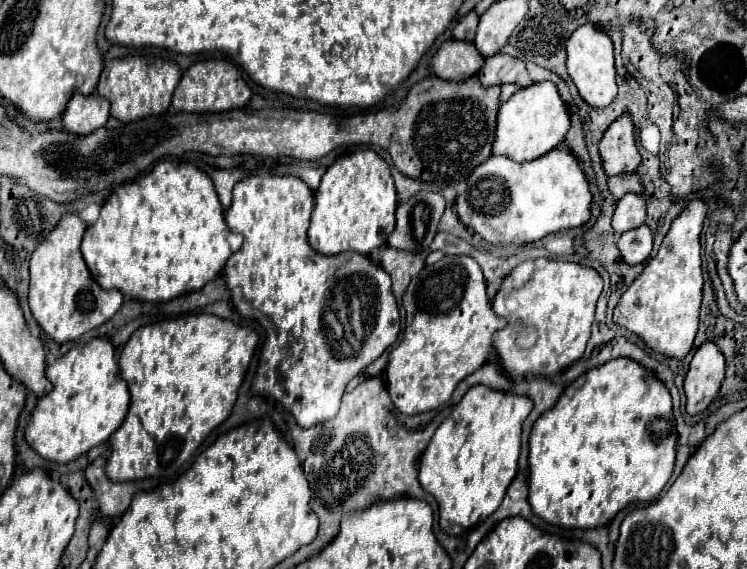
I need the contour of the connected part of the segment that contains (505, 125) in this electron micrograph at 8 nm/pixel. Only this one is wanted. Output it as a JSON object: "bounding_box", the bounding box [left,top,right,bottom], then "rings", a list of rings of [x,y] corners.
{"bounding_box":[494,83,570,161],"rings":[[[534,83],[530,87],[520,89],[506,103],[500,105],[498,125],[496,125],[496,143],[494,155],[508,155],[516,161],[532,161],[540,155],[546,155],[554,147],[558,147],[566,133],[570,131],[570,113],[566,103],[562,101],[554,83]]]}

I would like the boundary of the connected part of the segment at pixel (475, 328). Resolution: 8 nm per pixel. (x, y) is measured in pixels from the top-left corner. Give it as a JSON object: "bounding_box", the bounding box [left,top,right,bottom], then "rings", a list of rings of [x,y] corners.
{"bounding_box":[386,255,506,415],"rings":[[[448,255],[434,265],[426,265],[422,273],[410,281],[404,293],[404,309],[406,309],[404,337],[400,345],[390,353],[386,379],[388,379],[388,393],[396,409],[404,415],[416,415],[432,411],[438,405],[446,403],[456,385],[486,363],[486,359],[494,349],[492,335],[506,327],[506,319],[494,313],[492,303],[486,295],[486,281],[482,269],[472,257],[466,255]]]}

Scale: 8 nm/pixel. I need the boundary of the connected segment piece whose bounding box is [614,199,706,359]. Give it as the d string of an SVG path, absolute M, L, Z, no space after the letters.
M694 199L672 221L658 255L626 289L614 309L614 323L638 335L650 349L668 357L682 359L690 353L698 333L698 317L702 305L702 261L700 261L700 231L706 219L706 203Z

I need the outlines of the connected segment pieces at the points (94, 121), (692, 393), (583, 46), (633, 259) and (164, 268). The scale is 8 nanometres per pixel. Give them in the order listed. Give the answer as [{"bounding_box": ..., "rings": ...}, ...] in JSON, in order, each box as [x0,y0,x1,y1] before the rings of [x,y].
[{"bounding_box":[62,95,110,135],"rings":[[[72,95],[62,115],[62,123],[70,133],[76,135],[90,135],[96,129],[104,127],[110,117],[110,101],[94,95]]]},{"bounding_box":[684,341,726,415],"rings":[[[712,341],[702,343],[692,357],[690,369],[684,379],[686,411],[690,415],[704,411],[712,403],[724,381],[724,371],[726,363],[720,349]]]},{"bounding_box":[566,23,616,109],"rings":[[[586,23],[578,27],[566,43],[568,51],[568,75],[572,77],[578,93],[586,103],[600,109],[614,101],[616,97],[616,71],[614,71],[614,45],[612,39],[596,23]]]},{"bounding_box":[618,225,652,265],"rings":[[[648,225],[622,233],[618,239],[618,251],[628,265],[644,263],[652,251],[652,231],[648,229]]]},{"bounding_box":[82,161,240,303],"rings":[[[162,161],[148,175],[124,183],[110,193],[98,221],[86,229],[82,255],[94,281],[102,289],[118,289],[140,301],[166,303],[178,295],[198,291],[212,281],[240,243],[240,235],[234,235],[224,221],[224,209],[218,201],[212,179],[190,163]]]}]

